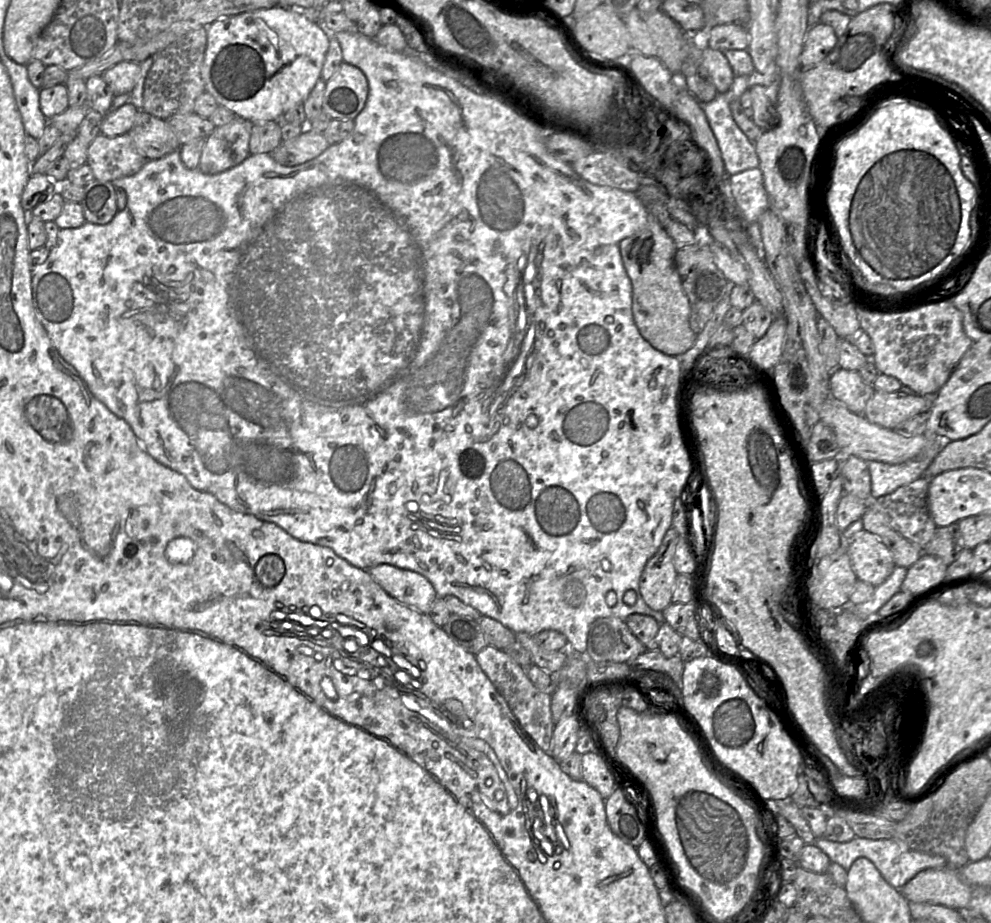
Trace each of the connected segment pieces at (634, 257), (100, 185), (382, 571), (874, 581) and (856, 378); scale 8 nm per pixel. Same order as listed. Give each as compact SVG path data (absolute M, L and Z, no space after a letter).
M648 213L644 229L619 243L623 265L632 284L635 324L653 348L670 356L685 353L693 346L697 336L689 324L690 304L674 264L677 249L675 242L651 213Z
M93 179L83 188L84 195L80 204L86 222L105 225L112 221L118 209L115 188L111 181Z
M378 564L365 570L389 596L421 613L428 613L438 598L433 585L413 570L391 564Z
M862 529L846 542L851 568L858 580L878 587L892 574L894 558L878 536Z
M840 367L831 372L829 388L833 398L857 414L863 414L867 401L874 393L872 386L862 381L859 371Z

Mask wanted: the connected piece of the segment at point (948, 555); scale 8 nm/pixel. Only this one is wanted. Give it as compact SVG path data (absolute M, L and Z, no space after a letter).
M956 524L937 527L935 534L925 548L925 553L936 556L947 565L951 565L963 550Z

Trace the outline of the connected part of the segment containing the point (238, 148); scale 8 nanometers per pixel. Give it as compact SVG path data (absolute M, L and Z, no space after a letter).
M235 117L226 125L215 127L206 138L197 169L207 175L229 170L249 155L252 123Z

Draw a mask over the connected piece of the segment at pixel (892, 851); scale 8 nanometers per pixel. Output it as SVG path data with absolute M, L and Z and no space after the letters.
M855 837L844 843L819 838L816 839L815 846L823 851L831 862L839 864L846 871L850 869L856 859L867 858L875 865L885 881L898 890L923 870L942 869L947 866L947 861L944 857L911 850L894 838L872 840Z

